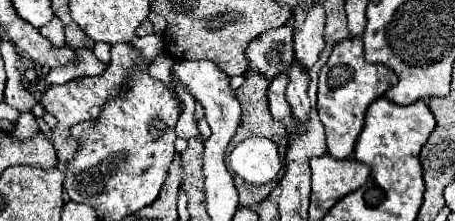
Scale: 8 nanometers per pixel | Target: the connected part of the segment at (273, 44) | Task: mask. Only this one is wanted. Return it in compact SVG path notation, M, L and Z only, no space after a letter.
M284 23L282 27L270 29L270 31L262 33L260 37L256 37L246 49L250 69L260 71L268 79L286 71L290 67L290 63L294 61L292 35L294 35L292 25Z

